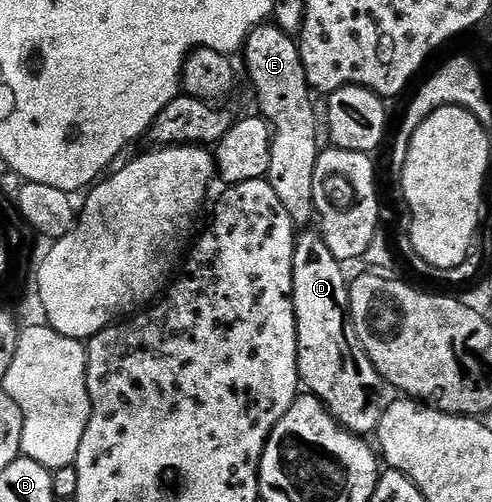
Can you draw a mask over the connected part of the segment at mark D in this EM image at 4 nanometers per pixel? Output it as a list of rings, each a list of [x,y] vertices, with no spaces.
[[[308,227],[297,236],[292,260],[292,302],[296,320],[298,371],[303,388],[311,396],[317,397],[344,428],[357,435],[375,434],[382,423],[382,415],[386,415],[386,407],[390,407],[394,399],[394,390],[392,384],[374,367],[370,355],[366,355],[360,342],[350,335],[350,277],[344,274],[344,269],[342,262],[334,259],[330,247],[326,247],[323,233]]]

